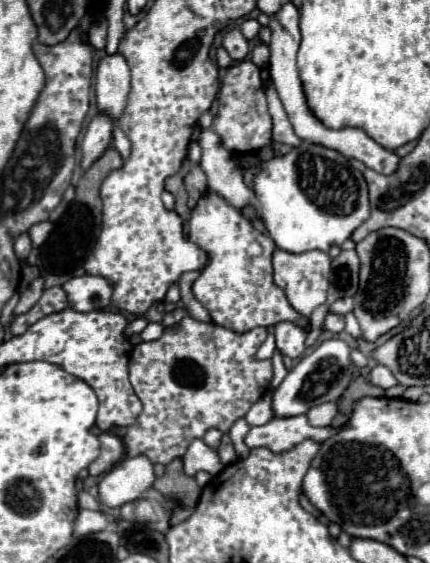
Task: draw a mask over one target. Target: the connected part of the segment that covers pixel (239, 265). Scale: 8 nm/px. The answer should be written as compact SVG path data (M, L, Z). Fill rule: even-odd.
M206 190L192 208L188 226L188 240L198 244L210 258L208 266L204 266L200 276L194 280L192 292L196 300L210 312L214 324L234 332L248 332L258 326L274 326L282 320L296 322L294 318L298 318L300 324L310 330L310 324L306 324L294 308L290 312L286 294L272 282L270 256L274 242L266 234L258 232L240 210L234 210L220 194ZM254 242L262 246L262 254L258 256L250 256L248 252L250 244Z

